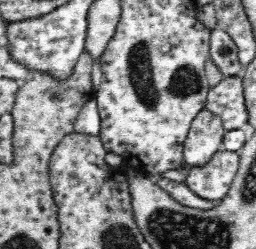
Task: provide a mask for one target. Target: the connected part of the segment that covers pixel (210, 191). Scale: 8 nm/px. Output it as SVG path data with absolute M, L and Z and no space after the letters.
M222 150L205 169L179 169L185 175L185 185L199 199L219 202L230 192L240 164L238 152Z

